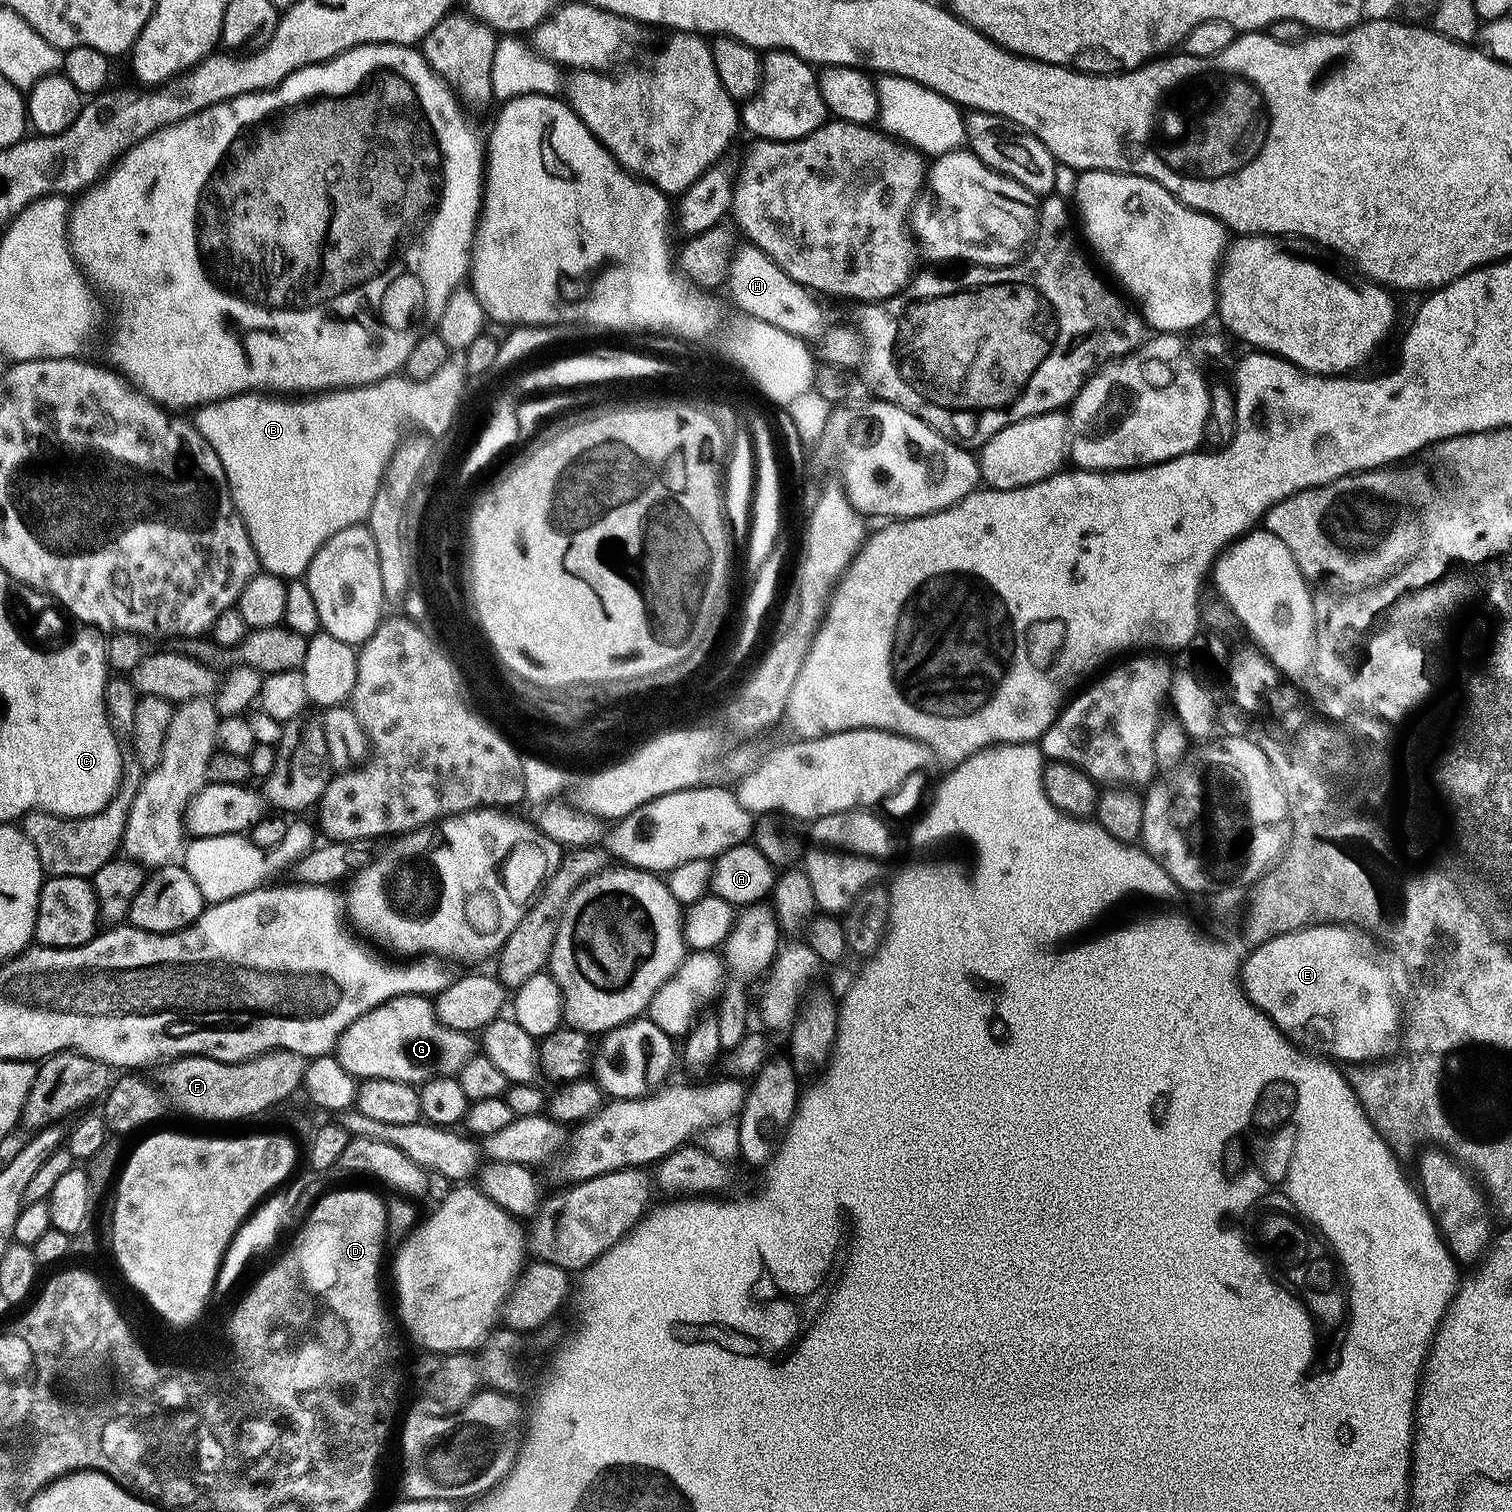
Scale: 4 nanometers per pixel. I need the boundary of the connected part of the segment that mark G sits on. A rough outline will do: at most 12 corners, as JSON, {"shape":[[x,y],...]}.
{"shape":[[424,994],[395,996],[340,1035],[360,1080],[455,1076],[474,1040]]}

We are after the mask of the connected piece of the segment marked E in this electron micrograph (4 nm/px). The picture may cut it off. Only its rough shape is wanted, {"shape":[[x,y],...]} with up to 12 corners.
{"shape":[[1365,929],[1255,945],[1240,985],[1293,1044],[1391,1057],[1402,1008]]}

